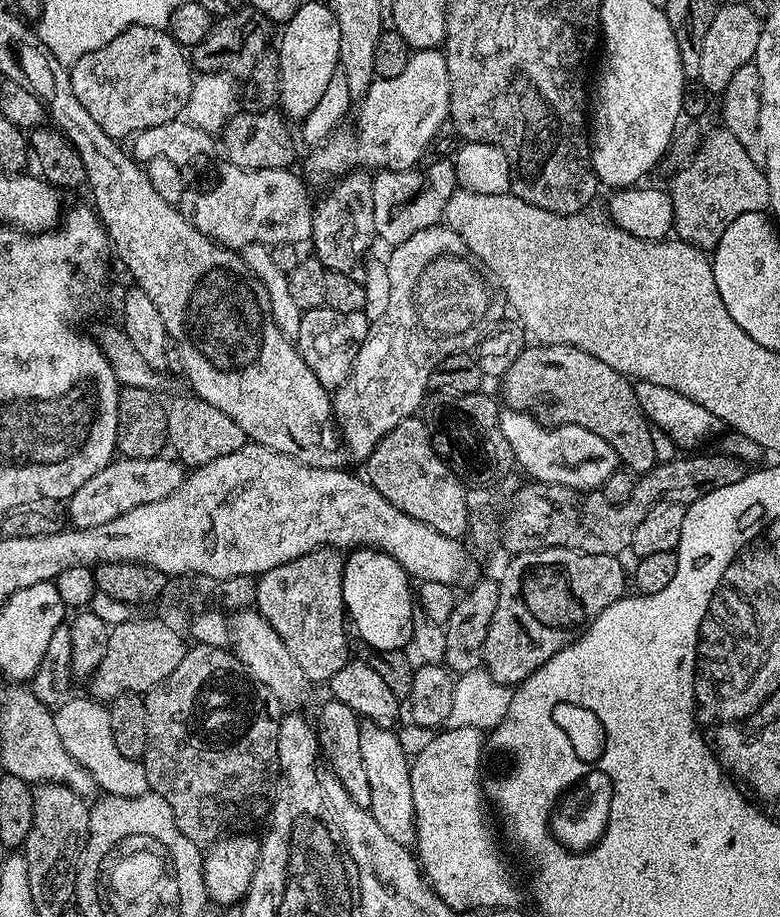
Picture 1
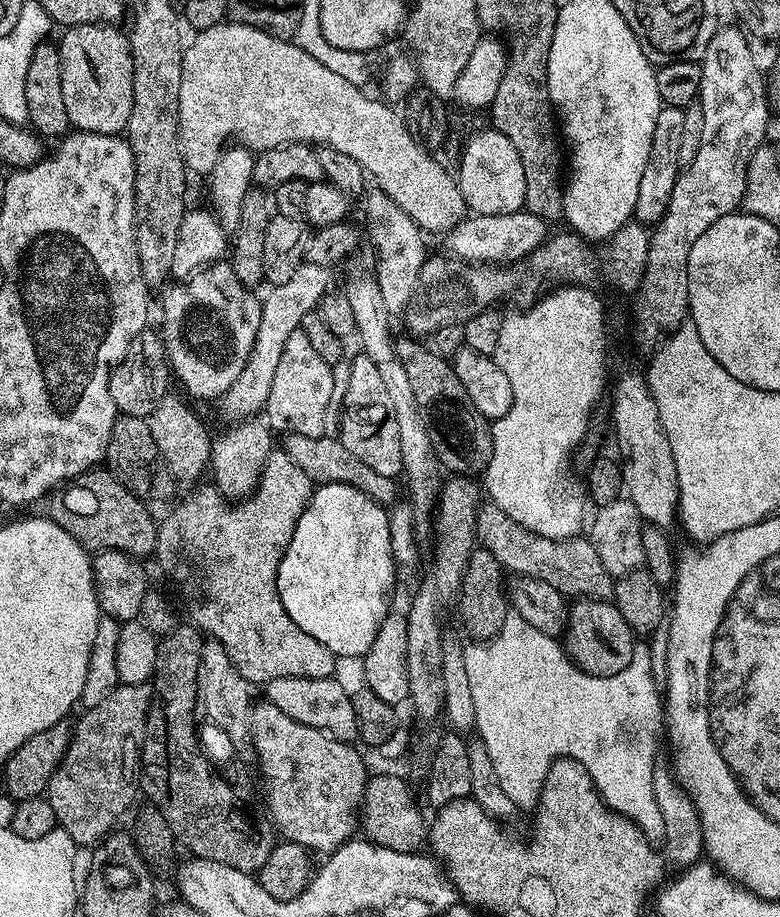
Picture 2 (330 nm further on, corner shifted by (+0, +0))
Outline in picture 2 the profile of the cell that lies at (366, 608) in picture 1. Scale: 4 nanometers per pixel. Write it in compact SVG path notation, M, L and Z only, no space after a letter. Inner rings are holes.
M321 484L313 491L298 526L294 526L294 538L284 548L284 557L278 566L276 589L286 614L310 638L318 638L337 658L356 656L362 658L382 626L382 618L393 607L392 591L396 588L396 559L390 546L389 513L385 505L371 500L362 490L349 484Z

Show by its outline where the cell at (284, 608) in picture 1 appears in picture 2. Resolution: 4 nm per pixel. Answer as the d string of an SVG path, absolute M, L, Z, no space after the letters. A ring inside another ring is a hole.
M273 450L268 455L268 461L262 470L258 486L250 496L245 496L243 500L232 503L215 486L196 488L165 520L161 519L159 521L156 529L154 560L160 563L161 570L172 579L173 586L180 591L181 598L188 603L189 617L187 616L187 619L195 627L199 628L205 637L217 640L223 646L226 654L230 658L230 662L234 662L238 674L242 674L242 678L246 678L249 685L252 686L269 684L274 678L329 678L335 673L332 671L335 670L336 664L338 664L336 655L326 646L322 646L322 642L318 642L318 638L310 638L310 634L306 634L302 630L298 630L298 626L294 626L290 614L286 614L286 610L282 606L282 598L278 598L278 590L276 589L278 566L284 557L284 548L290 546L290 538L294 538L294 526L298 526L298 518L302 518L302 510L306 510L313 491L313 482L310 478L306 478L306 473L285 452L282 450Z

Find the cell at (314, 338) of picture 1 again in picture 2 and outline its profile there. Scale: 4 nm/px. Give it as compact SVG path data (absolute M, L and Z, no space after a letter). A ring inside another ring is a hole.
M296 328L294 334L286 338L278 371L274 373L274 383L270 386L270 398L264 403L263 415L268 427L276 434L305 436L315 440L325 435L326 406L330 406L333 386L332 365L319 357L310 338L306 338L301 328Z

